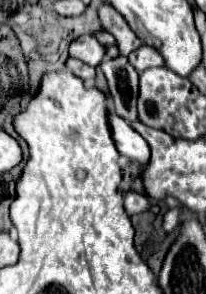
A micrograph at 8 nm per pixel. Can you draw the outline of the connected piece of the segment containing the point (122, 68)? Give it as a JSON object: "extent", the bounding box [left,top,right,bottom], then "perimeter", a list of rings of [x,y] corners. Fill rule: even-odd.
{"extent":[102,56,138,120],"perimeter":[[[118,56],[104,60],[102,70],[106,74],[110,94],[114,98],[114,110],[124,120],[136,120],[136,96],[138,96],[138,72],[128,64],[128,58]]]}

